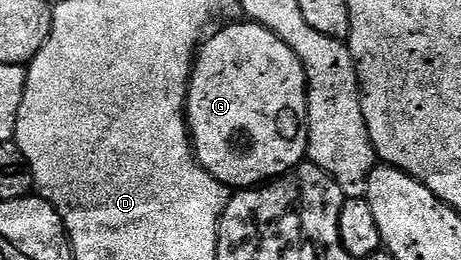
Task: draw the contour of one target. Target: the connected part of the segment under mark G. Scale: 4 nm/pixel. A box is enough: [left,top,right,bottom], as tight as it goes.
[186,20,306,186]

